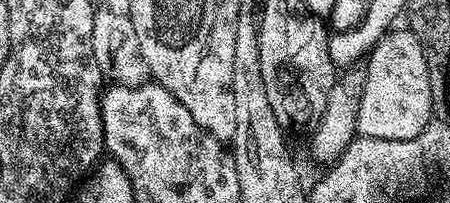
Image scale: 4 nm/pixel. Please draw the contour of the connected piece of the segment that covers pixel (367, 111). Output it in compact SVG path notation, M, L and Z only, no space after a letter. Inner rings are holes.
M407 29L389 30L372 48L366 59L366 89L362 89L362 105L358 105L357 136L394 138L406 141L416 138L429 122L432 114L430 73L418 37Z

